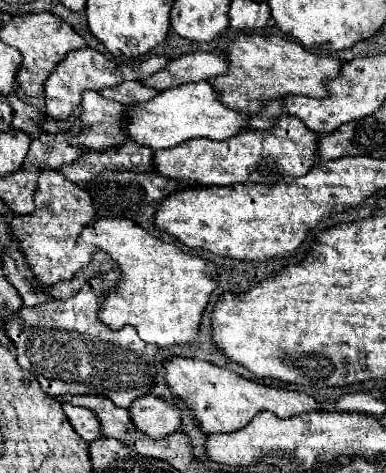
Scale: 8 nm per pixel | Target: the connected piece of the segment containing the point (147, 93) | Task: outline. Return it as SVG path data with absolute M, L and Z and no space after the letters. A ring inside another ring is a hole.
M122 81L118 87L108 87L106 91L98 91L98 93L110 101L118 101L124 105L148 101L154 95L154 91L150 87L144 87L138 81Z

